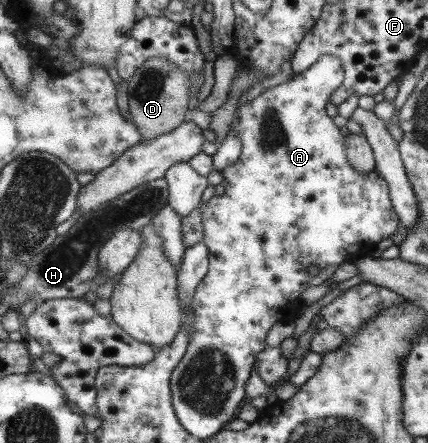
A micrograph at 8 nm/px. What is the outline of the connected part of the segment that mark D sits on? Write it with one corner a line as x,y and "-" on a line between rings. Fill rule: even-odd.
155,56
135,68
126,83
130,120
141,134
142,142
153,140
161,134
171,133
187,118
188,77
178,66
169,64
164,58

